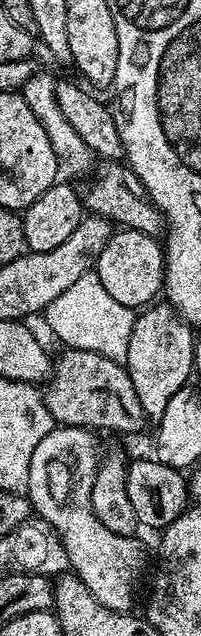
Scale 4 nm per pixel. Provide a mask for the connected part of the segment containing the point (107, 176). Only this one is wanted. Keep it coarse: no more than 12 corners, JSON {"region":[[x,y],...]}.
{"region":[[102,160],[83,207],[118,228],[167,233],[166,216],[129,166]]}

